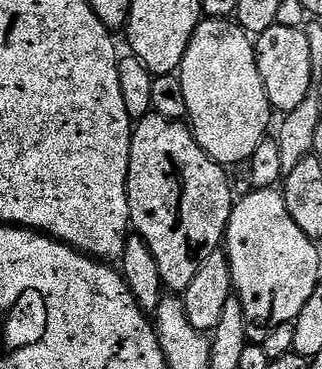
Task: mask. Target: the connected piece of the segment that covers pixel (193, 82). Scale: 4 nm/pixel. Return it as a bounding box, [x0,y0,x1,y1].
[179,19,275,167]

